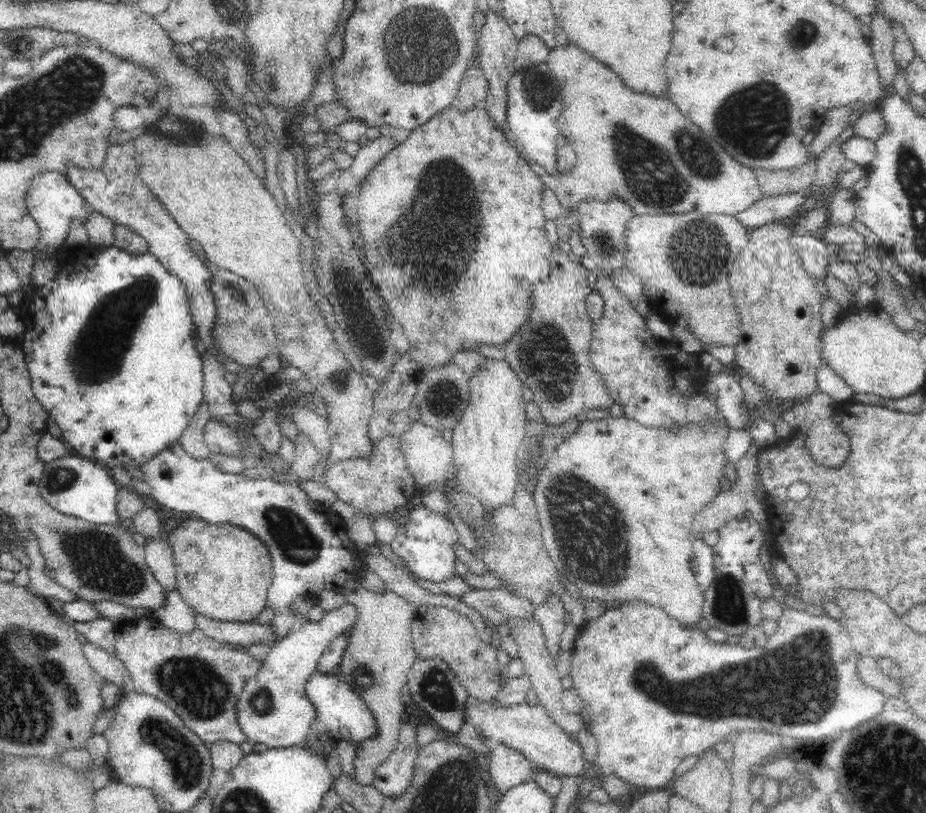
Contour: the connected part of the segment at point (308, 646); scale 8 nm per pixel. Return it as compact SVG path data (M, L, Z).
M350 603L327 612L317 623L303 622L298 631L290 630L261 662L254 677L249 678L236 704L237 724L246 740L264 748L288 748L304 744L306 735L316 723L313 705L305 694L304 682L317 670L319 658L338 634L342 634L357 621L359 612Z

